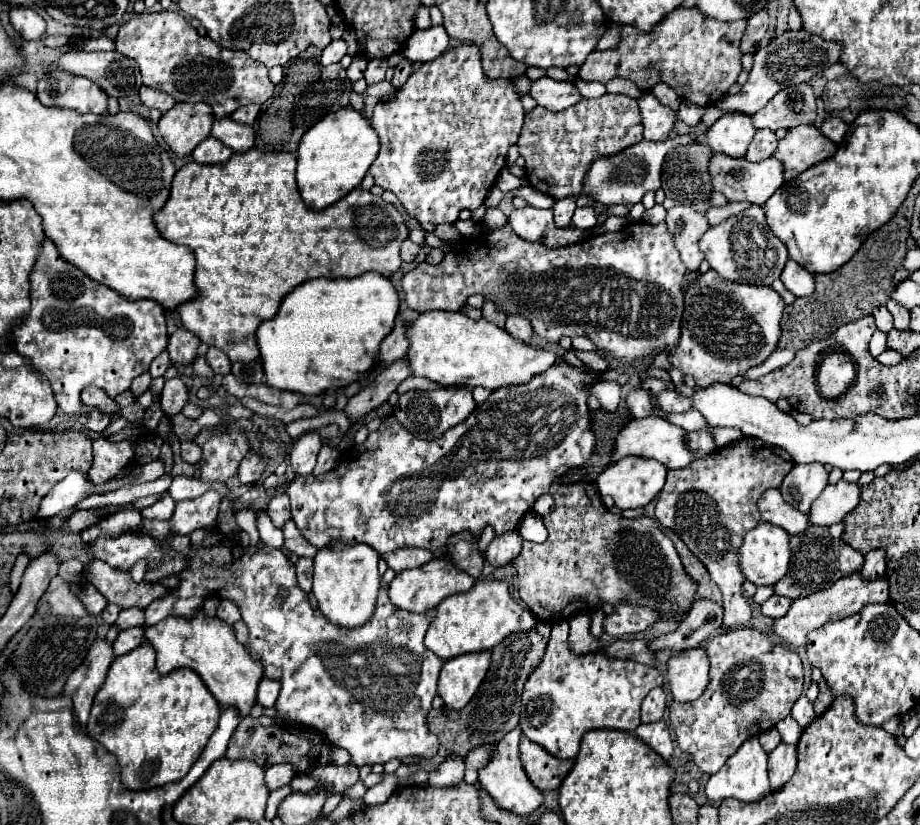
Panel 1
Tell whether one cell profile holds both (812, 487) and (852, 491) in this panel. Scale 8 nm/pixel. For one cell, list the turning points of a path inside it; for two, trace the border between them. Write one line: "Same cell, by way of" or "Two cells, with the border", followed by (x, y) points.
Two cells, with the border (808, 514), (811, 511), (811, 508), (813, 508), (813, 504), (817, 502), (818, 497), (822, 494), (822, 491), (824, 491), (824, 489), (829, 484)

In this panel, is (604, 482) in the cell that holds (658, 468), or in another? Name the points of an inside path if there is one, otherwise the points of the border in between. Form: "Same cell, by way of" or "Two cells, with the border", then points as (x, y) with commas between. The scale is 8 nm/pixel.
Same cell, by way of (657, 467)

